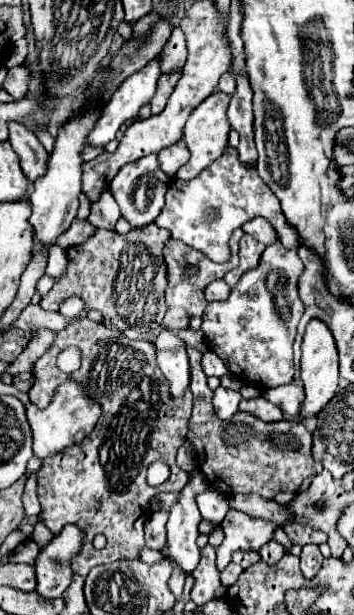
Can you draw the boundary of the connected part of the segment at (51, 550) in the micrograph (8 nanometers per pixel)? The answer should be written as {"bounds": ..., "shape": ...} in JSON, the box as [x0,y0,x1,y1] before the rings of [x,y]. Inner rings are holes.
{"bounds":[35,526,83,598],"shape":[[[65,526],[41,552],[35,566],[37,588],[43,598],[59,598],[71,584],[73,570],[69,560],[77,556],[83,542],[83,532],[77,526]]]}

